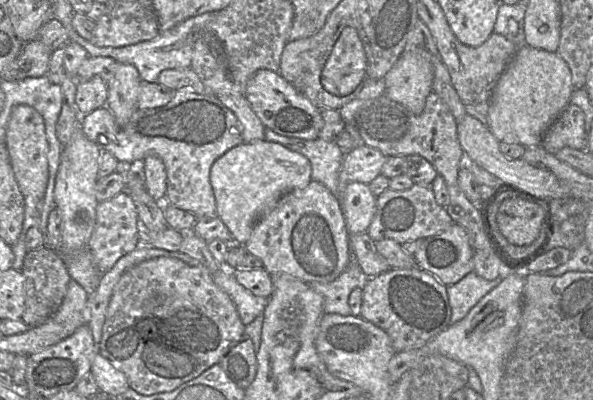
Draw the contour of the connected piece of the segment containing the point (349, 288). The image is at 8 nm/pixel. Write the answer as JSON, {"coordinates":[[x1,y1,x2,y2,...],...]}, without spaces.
{"coordinates":[[351,254,347,268,333,281,327,283,308,283,324,299,325,313,334,313,342,316,351,315,348,304,350,293,356,288,362,288,367,277]]}

